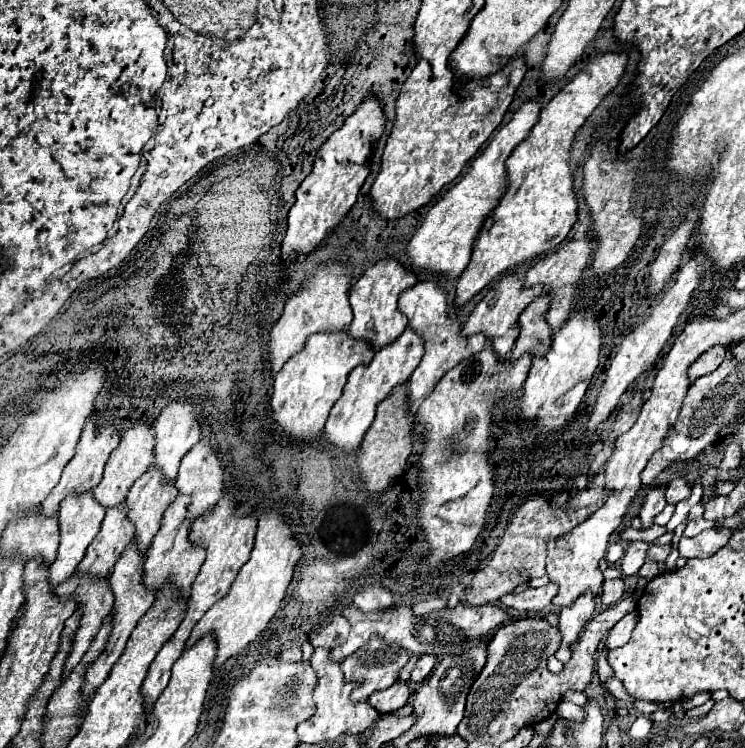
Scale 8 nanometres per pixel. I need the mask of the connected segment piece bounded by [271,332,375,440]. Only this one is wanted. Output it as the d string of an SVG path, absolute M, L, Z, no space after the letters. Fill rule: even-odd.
M319 332L307 338L307 346L287 360L273 384L273 420L293 438L313 440L325 426L329 410L339 400L349 372L359 364L369 364L375 350L367 340L357 340L347 332Z

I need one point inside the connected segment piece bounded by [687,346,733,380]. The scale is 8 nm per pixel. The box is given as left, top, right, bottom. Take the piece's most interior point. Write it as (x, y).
(709, 361)

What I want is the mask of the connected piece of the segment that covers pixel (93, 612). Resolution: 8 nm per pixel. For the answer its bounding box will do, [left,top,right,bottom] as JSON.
[55,574,111,680]

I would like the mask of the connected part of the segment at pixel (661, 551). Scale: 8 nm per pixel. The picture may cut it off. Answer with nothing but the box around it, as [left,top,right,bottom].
[647,544,671,562]

